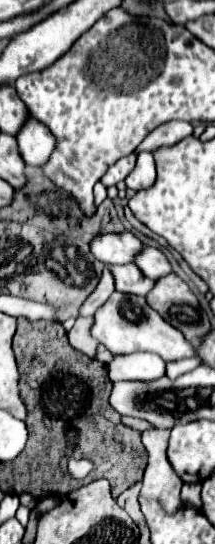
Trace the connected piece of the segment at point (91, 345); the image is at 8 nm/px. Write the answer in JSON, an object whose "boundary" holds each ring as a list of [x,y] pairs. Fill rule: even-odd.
{"boundary":[[[79,317],[75,321],[75,327],[69,331],[69,343],[73,347],[77,347],[79,351],[83,351],[85,355],[95,357],[97,355],[97,347],[99,347],[99,341],[93,335],[89,335],[89,333],[83,333],[81,335],[81,325],[93,325],[93,321],[91,319],[85,319],[85,317]]]}

